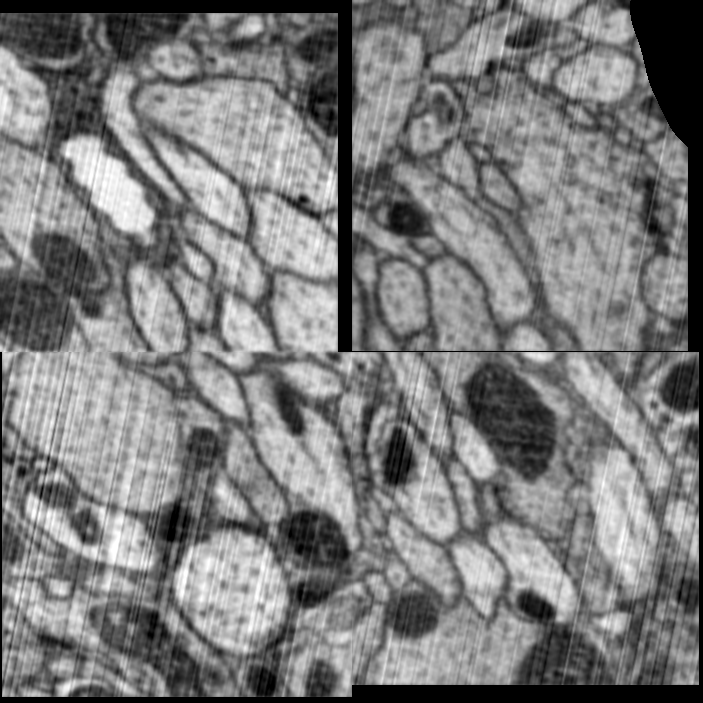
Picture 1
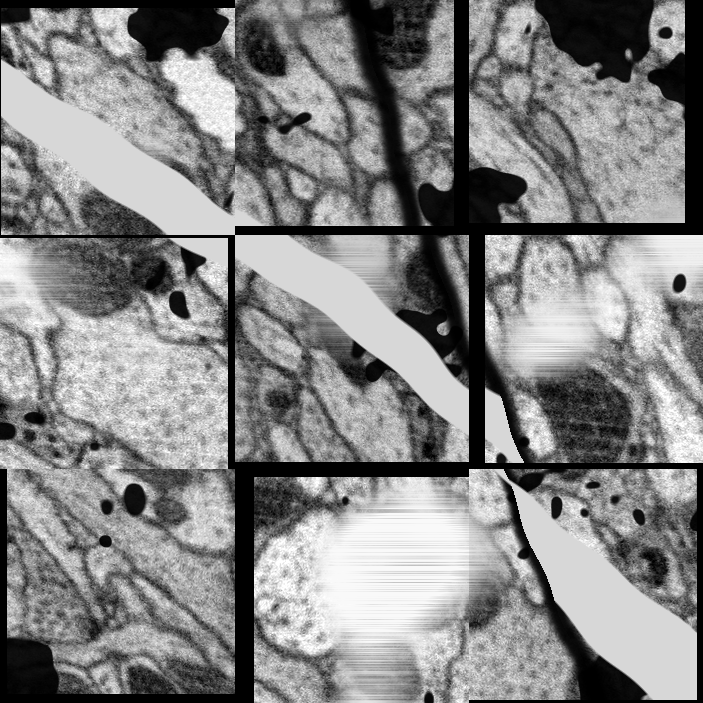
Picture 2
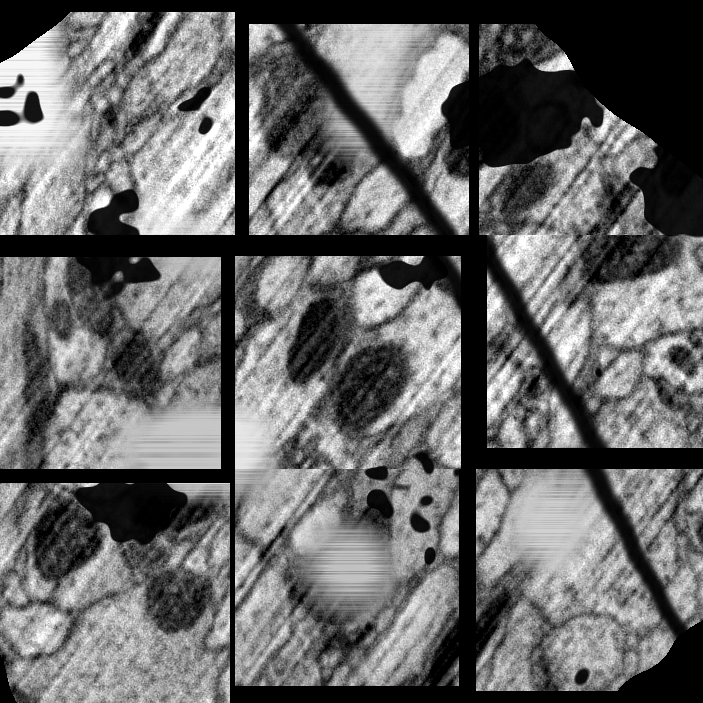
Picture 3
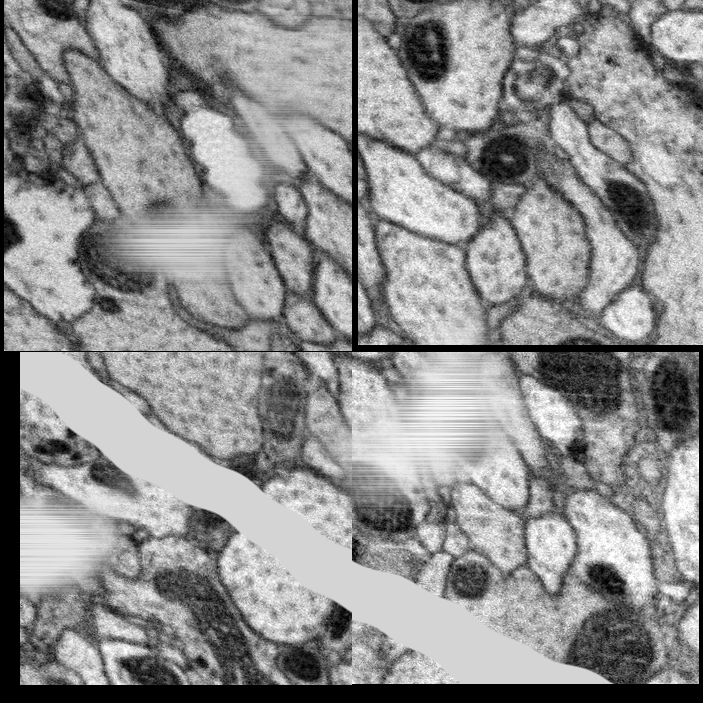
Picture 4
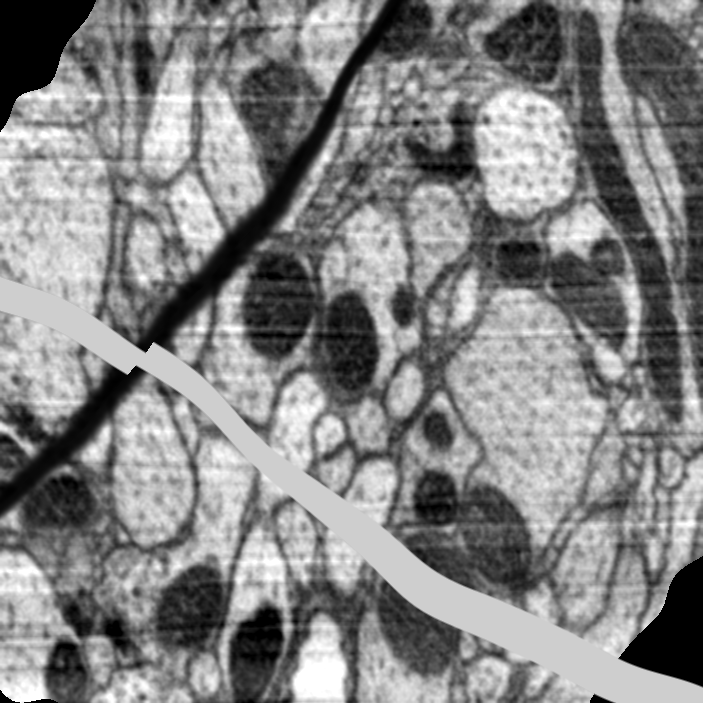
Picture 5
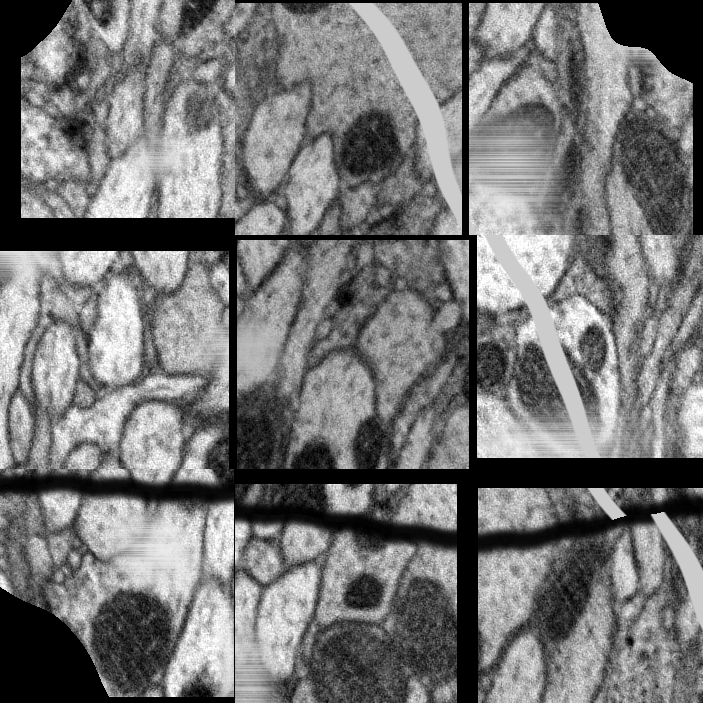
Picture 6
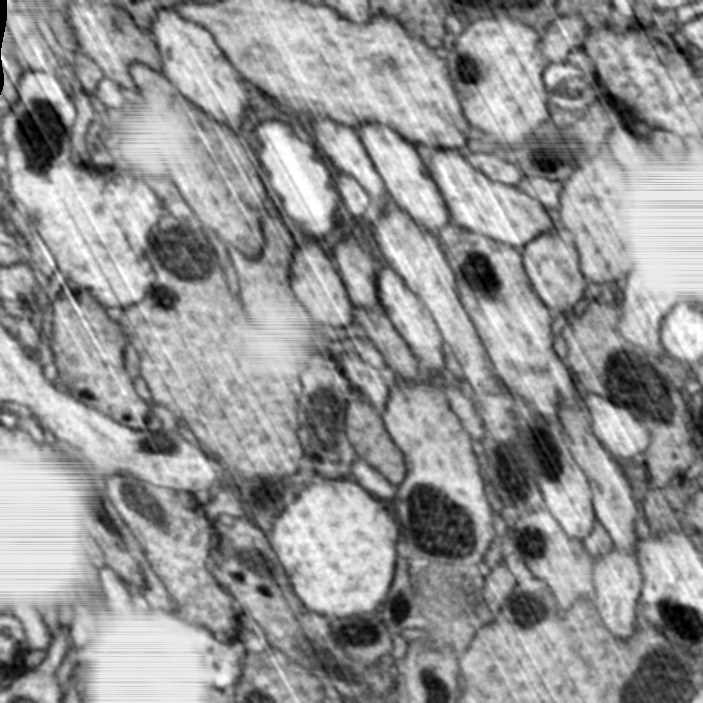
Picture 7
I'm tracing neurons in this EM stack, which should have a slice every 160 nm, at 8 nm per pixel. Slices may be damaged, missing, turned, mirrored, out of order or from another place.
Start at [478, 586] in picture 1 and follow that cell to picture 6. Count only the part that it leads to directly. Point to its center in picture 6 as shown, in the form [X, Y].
[312, 186]

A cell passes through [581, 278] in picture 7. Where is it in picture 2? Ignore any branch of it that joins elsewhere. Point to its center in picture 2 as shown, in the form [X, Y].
[498, 246]

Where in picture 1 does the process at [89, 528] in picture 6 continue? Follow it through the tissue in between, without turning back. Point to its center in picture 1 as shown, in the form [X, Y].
[244, 124]

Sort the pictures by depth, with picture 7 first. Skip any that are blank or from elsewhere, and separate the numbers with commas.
7, 4, 1, 2, 3, 5, 6

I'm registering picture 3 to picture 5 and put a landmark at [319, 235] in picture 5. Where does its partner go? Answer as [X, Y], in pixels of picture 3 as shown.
[319, 424]

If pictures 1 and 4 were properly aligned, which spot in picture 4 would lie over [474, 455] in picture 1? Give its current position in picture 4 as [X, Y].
[543, 411]

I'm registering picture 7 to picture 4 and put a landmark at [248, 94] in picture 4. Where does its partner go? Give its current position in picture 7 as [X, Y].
[306, 84]

